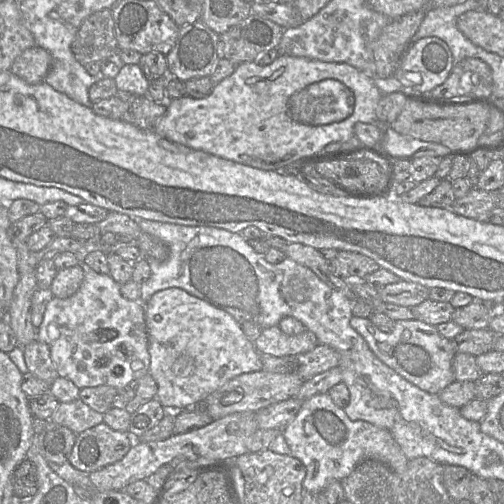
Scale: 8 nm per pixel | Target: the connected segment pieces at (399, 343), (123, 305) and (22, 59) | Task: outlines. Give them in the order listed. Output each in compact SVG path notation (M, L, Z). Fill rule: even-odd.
M355 316L351 317L350 325L364 338L378 359L419 389L437 395L455 381L452 370L452 361L457 354L455 343L442 337L435 326L416 319L398 320L392 331L385 333L369 318Z
M83 263L81 266L84 279L78 291L68 298L53 297L49 301L41 325L37 328L36 339L49 346L58 376L71 380L79 389L108 385L121 391L131 381L149 372L150 354L144 304L124 298L120 291L121 285L109 274L97 273ZM115 367L122 368L121 375L114 373Z
M33 47L14 60L10 71L28 84L38 84L44 82L51 64L52 57L48 51Z

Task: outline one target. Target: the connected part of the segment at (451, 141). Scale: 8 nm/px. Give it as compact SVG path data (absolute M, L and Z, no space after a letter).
M406 98L405 102L404 108L395 121L391 124L386 124L386 130L392 128L401 135L410 136L424 142L441 144L448 147L449 151L466 149L475 145L484 132L486 122L490 116L487 107L482 104L468 106L439 106Z

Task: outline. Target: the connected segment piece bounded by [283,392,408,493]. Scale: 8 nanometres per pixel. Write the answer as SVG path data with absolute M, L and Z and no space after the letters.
M328 392L304 400L295 419L283 429L283 435L291 455L307 469L303 488L309 492L322 492L332 480L344 480L358 464L368 459L378 460L398 474L407 469L408 459L391 432L366 421L350 420Z

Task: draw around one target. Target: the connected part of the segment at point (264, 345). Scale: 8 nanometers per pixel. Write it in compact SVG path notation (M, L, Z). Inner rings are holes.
M276 325L262 329L254 344L260 354L283 357L309 352L319 342L315 334L307 329L297 335L288 335Z

